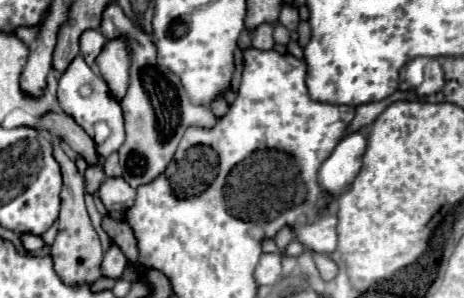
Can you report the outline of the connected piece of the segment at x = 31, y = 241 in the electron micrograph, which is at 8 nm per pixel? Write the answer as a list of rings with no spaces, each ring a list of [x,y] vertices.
[[[23,234],[23,236],[21,236],[21,240],[23,240],[23,246],[25,246],[25,250],[27,250],[27,252],[35,252],[35,250],[41,250],[41,248],[45,246],[45,242],[43,242],[43,238],[41,238],[41,236]]]

